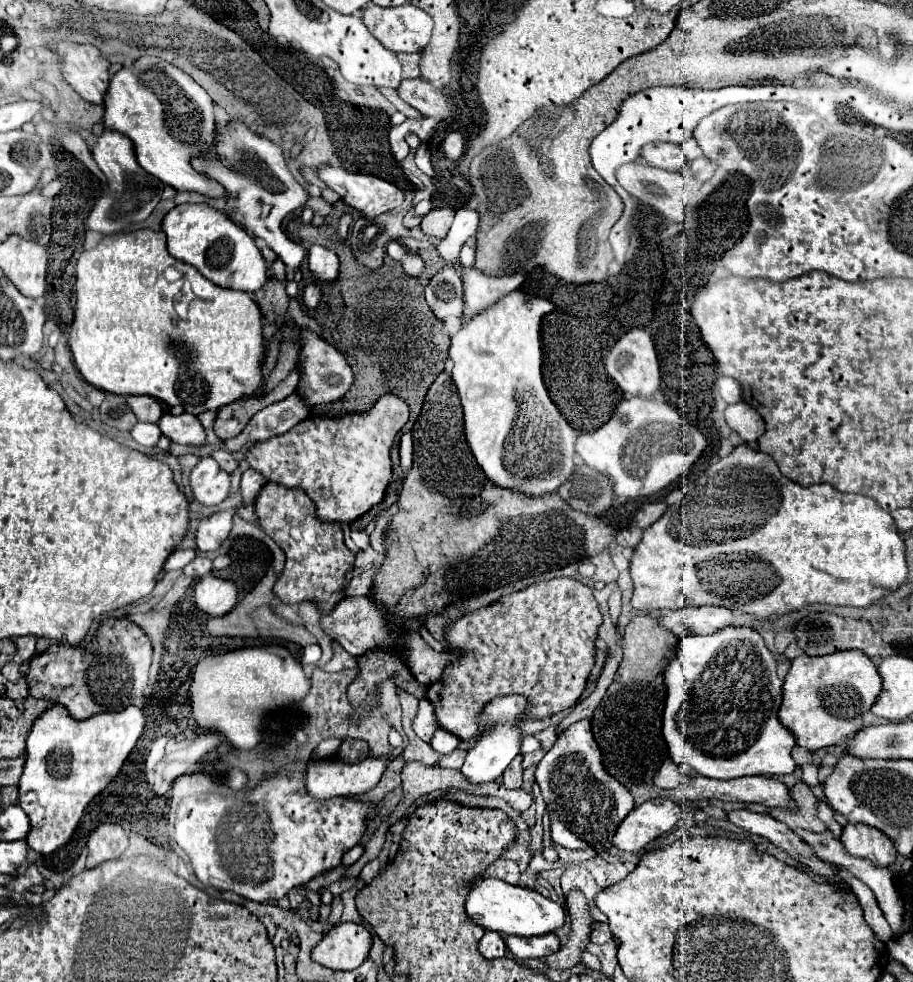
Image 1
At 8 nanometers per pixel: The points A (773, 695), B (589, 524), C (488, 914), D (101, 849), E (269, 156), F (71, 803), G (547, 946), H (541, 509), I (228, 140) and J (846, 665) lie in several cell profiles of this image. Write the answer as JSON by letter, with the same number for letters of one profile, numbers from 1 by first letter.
{"A":1,"B":2,"C":3,"D":4,"E":5,"F":6,"G":7,"H":2,"I":5,"J":8}

